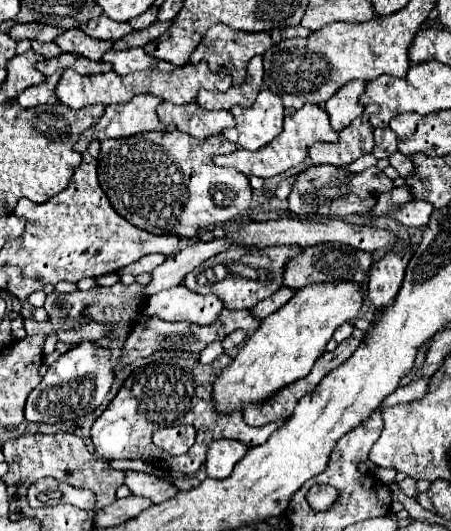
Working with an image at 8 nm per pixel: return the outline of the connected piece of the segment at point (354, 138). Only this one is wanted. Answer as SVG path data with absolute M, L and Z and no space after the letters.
M361 115L349 127L339 133L337 143L315 143L309 147L309 159L313 165L329 163L337 167L347 167L355 159L371 153L373 149L373 127L367 115Z

